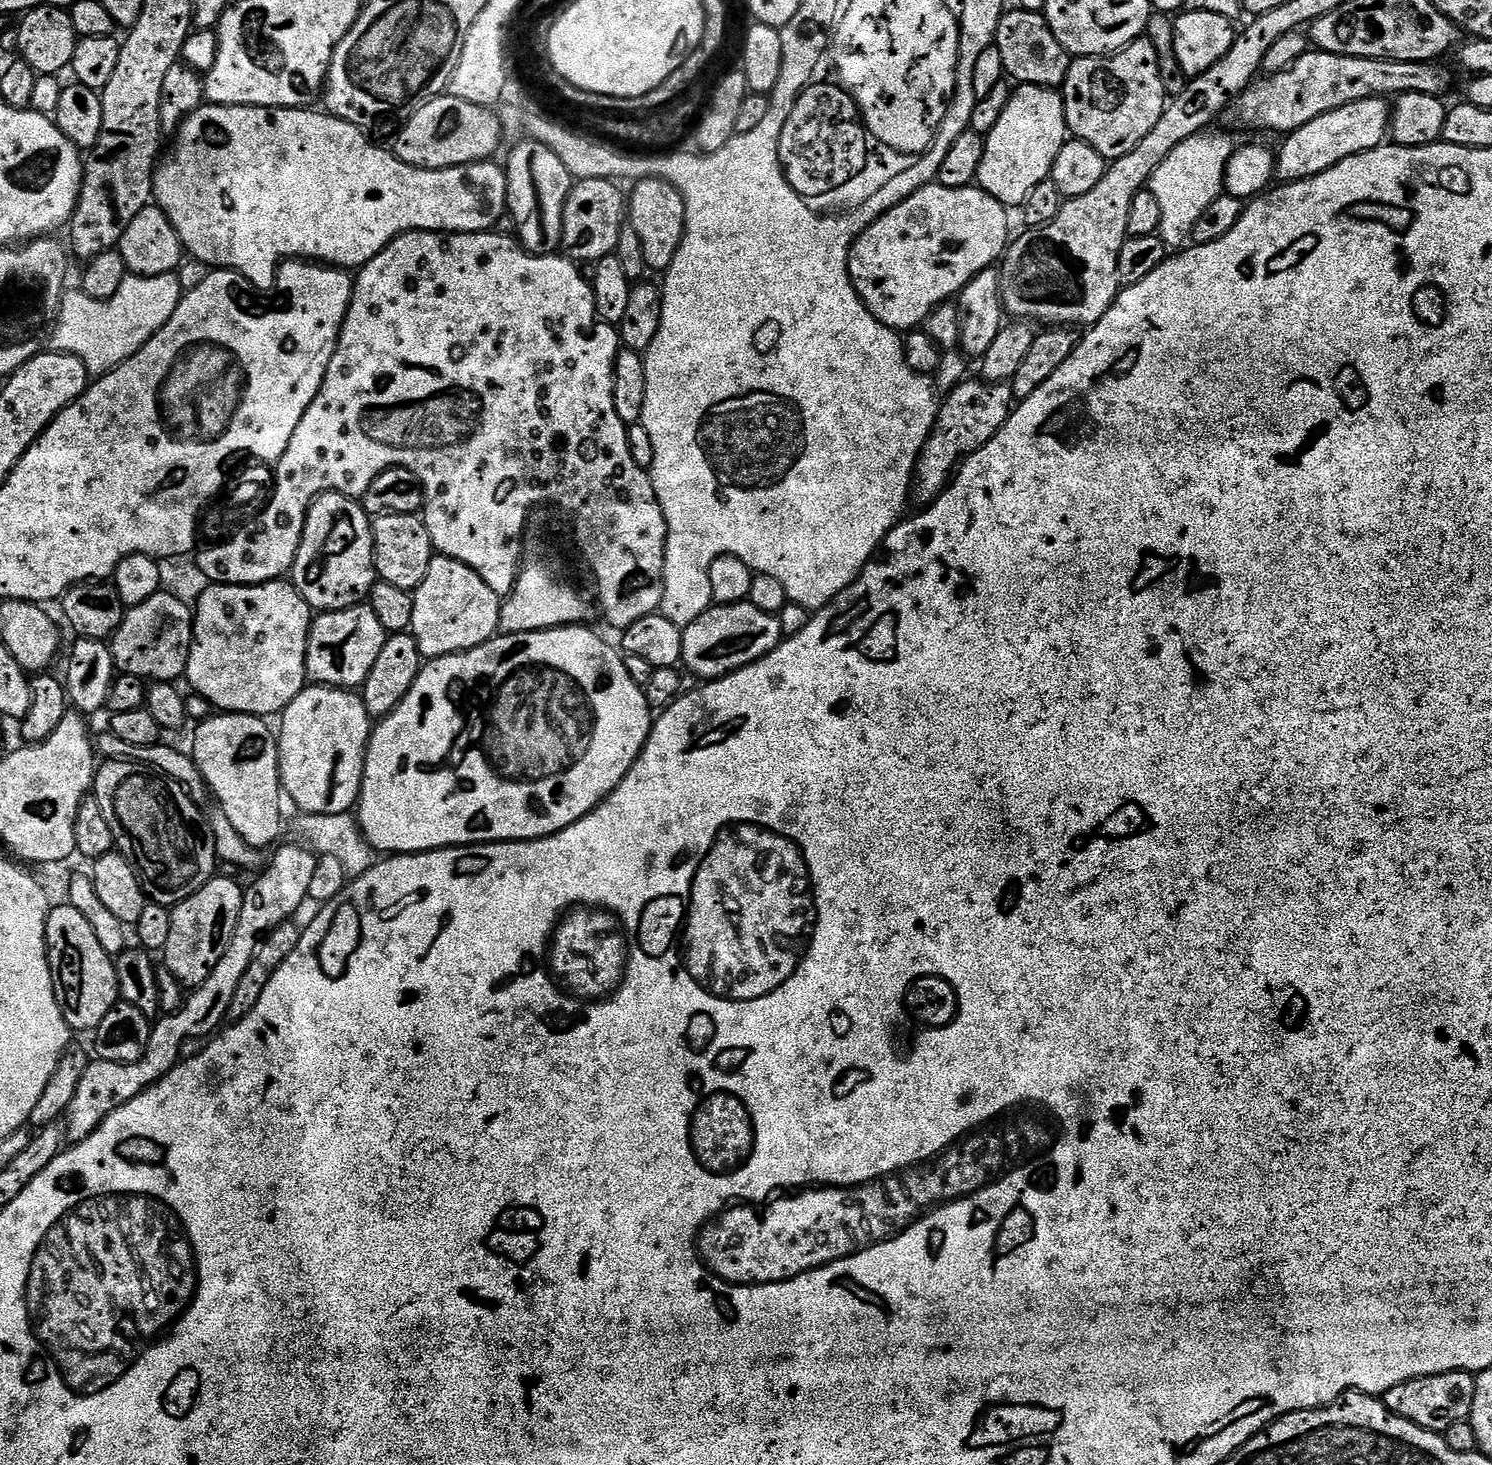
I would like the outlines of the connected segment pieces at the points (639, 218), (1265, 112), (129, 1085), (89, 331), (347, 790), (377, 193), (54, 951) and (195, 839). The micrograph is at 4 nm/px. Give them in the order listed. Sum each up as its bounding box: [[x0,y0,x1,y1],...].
[[626,180,686,274],[1222,50,1452,134],[66,843,317,1141],[50,272,182,374],[278,686,374,816],[152,103,508,290],[46,902,120,1033],[94,760,218,906]]

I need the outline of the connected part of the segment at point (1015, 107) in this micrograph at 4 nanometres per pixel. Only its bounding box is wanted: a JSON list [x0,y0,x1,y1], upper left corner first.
[976,84,1069,206]

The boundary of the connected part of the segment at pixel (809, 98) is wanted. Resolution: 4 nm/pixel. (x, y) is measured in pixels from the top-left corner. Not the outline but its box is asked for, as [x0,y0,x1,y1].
[779,88,865,200]

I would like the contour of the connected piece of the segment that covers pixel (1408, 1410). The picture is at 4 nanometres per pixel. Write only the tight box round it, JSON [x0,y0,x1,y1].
[1382,1372,1476,1434]

